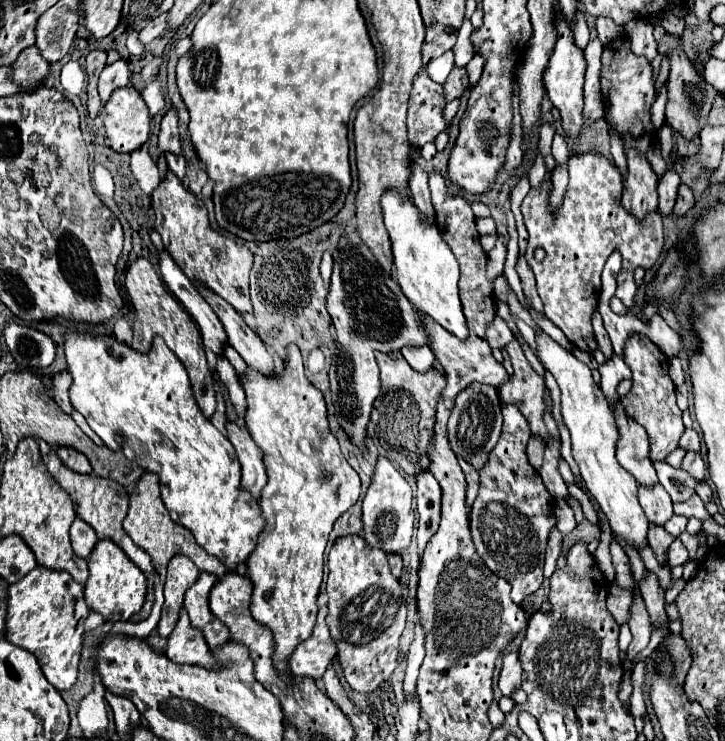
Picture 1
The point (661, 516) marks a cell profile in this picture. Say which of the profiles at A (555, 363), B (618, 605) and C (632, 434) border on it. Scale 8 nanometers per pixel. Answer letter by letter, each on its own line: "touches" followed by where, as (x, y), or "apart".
A: touches (641, 505)
B: apart
C: touches (648, 485)

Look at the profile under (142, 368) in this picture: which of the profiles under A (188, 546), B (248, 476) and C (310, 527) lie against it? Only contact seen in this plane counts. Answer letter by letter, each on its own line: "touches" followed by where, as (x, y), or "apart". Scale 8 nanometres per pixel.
A: touches (182, 524)
B: touches (240, 469)
C: touches (261, 531)

